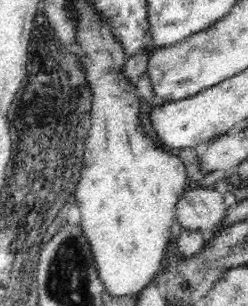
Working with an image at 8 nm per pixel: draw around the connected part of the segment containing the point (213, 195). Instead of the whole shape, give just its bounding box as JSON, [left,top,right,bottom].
[175,185,228,236]

